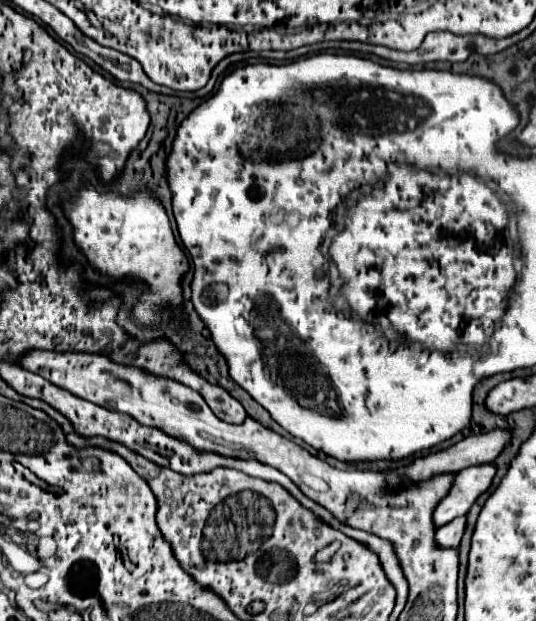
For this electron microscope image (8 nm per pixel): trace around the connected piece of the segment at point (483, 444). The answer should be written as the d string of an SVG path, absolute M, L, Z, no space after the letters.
M495 427L487 433L479 433L479 435L469 435L465 437L463 441L455 443L453 447L449 449L443 449L443 451L437 451L437 453L431 453L427 457L421 457L421 459L415 459L409 467L405 469L397 469L389 475L389 485L391 487L399 487L399 477L401 475L407 475L409 479L413 481L423 481L423 479L429 479L429 475L437 475L437 473L451 473L451 471L461 471L465 467L471 467L471 465L479 465L479 463L491 463L499 457L499 453L507 447L507 443L511 441L511 431L509 427Z

